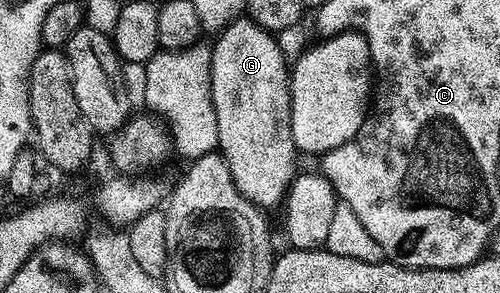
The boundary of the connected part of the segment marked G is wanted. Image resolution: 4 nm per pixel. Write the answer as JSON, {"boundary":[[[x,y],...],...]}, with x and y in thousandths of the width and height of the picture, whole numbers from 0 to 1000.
{"boundary":[[[492,55],[470,61],[430,130],[420,198],[422,334],[438,440],[434,509],[494,683],[526,710],[554,706],[592,597],[576,198],[572,212],[554,126]]]}

